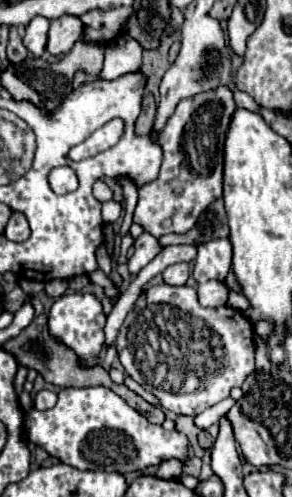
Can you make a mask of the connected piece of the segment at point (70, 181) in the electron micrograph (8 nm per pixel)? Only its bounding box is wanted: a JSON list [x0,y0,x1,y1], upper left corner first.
[50,166,76,194]

